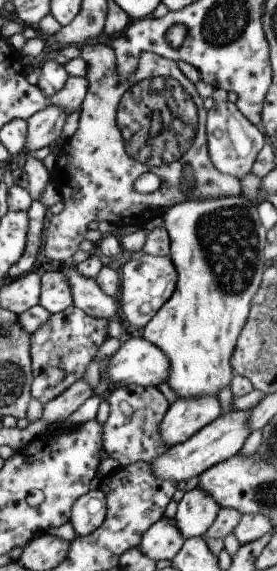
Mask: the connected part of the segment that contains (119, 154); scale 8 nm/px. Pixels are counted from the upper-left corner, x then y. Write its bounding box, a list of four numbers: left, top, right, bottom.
[43,42,241,263]

